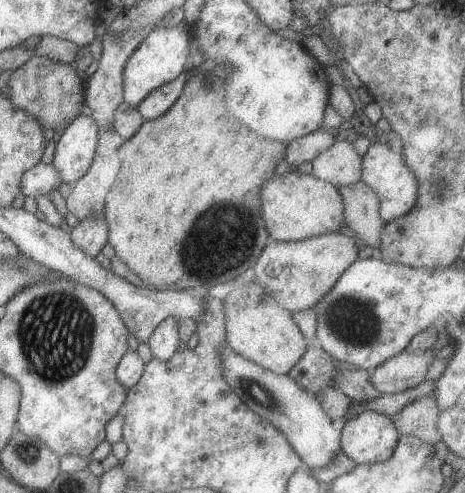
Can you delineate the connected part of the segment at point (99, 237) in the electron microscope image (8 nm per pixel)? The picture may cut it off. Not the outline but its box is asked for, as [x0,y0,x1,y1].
[69,210,109,258]

